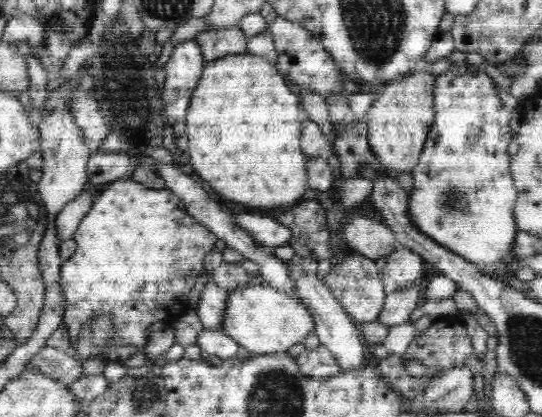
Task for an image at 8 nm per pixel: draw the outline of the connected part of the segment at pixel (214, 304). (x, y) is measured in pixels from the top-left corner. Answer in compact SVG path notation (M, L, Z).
M208 282L195 310L203 327L221 331L228 306L228 293L213 282Z

